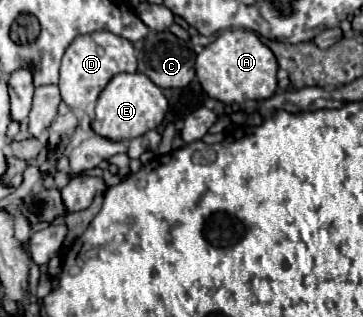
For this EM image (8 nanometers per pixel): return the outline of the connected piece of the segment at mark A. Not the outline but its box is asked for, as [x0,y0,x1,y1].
[195,31,277,105]

